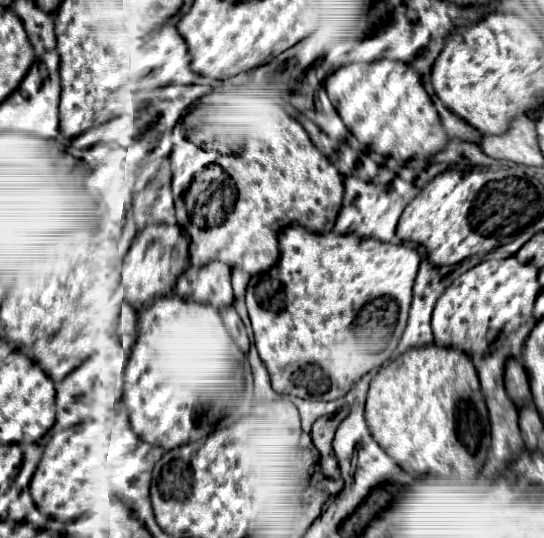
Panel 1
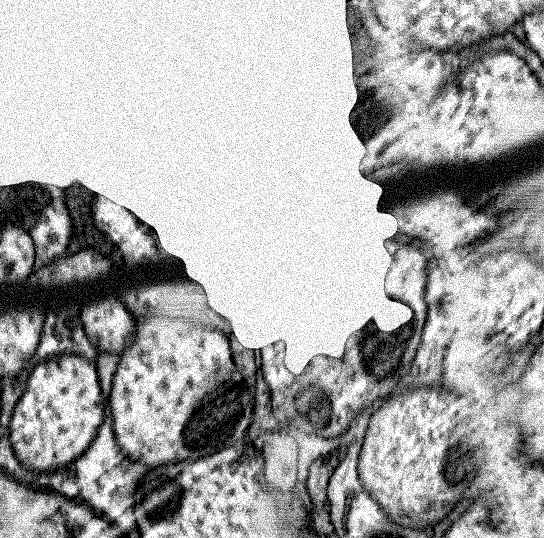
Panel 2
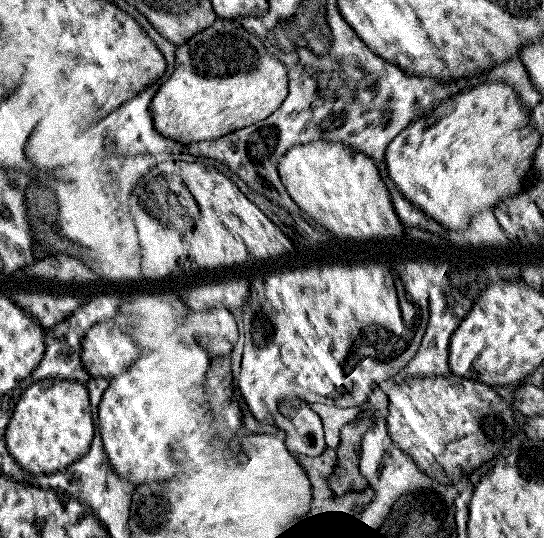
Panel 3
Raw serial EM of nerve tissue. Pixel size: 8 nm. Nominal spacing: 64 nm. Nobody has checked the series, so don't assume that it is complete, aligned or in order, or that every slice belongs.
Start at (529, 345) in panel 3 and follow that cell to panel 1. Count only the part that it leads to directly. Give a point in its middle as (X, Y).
(482, 304)

